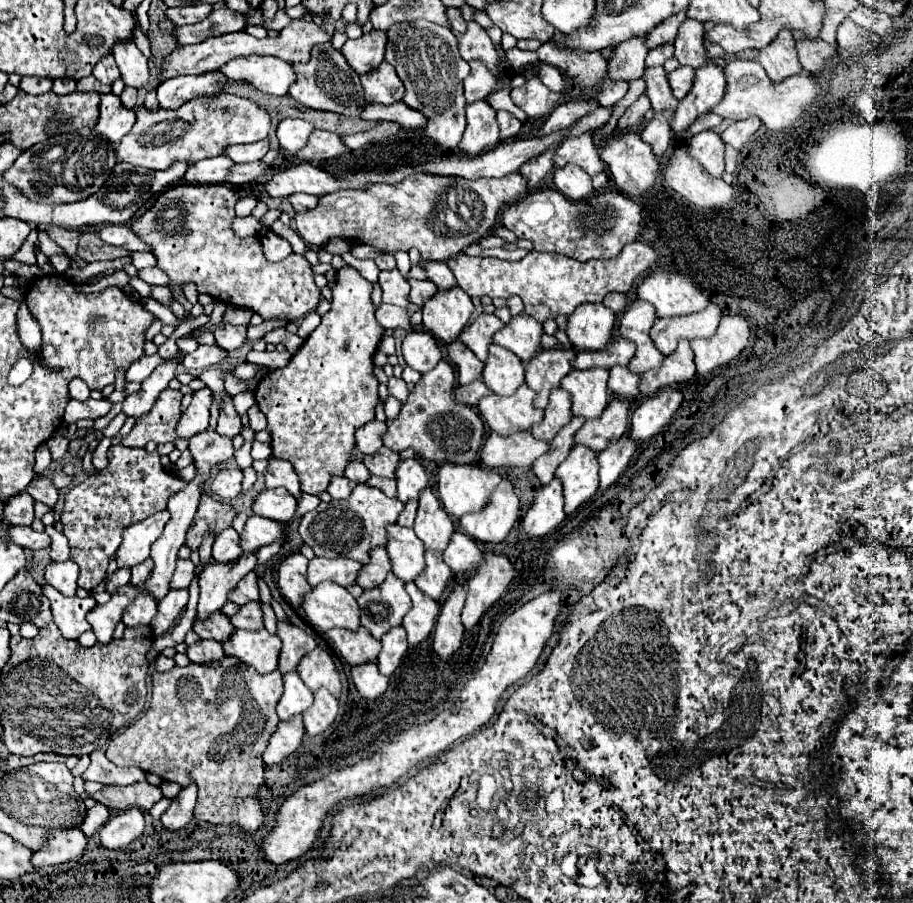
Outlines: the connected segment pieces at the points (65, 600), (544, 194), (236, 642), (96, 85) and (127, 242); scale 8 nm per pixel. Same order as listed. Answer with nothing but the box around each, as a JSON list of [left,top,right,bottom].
[[42,586,96,638],[502,188,642,262],[222,628,280,674],[76,74,110,94],[98,224,150,252]]

